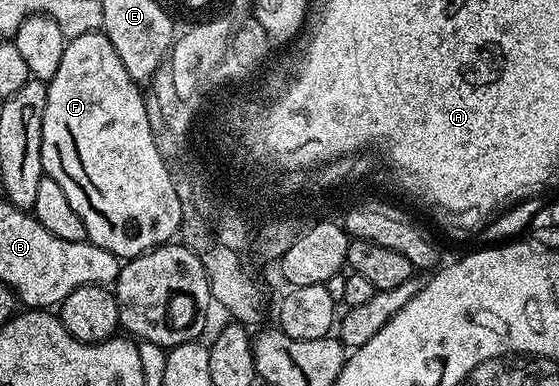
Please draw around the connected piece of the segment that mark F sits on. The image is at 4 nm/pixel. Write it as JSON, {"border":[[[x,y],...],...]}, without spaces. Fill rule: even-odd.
{"border":[[[105,32],[81,34],[69,39],[64,48],[64,56],[60,56],[60,68],[56,68],[56,76],[52,76],[46,83],[46,91],[48,92],[48,105],[44,108],[44,124],[42,125],[42,173],[45,177],[56,180],[56,184],[60,184],[64,196],[68,196],[68,204],[72,204],[76,216],[80,216],[80,220],[84,220],[88,241],[112,252],[119,260],[135,258],[153,247],[167,245],[173,239],[170,237],[173,234],[175,237],[182,229],[180,196],[176,196],[172,176],[169,174],[166,159],[160,149],[159,139],[154,136],[148,122],[151,111],[148,109],[143,91],[128,76],[124,64],[120,64],[120,56],[116,56],[116,48],[112,48]]]}

